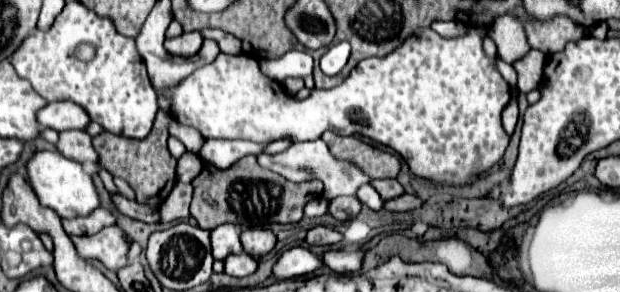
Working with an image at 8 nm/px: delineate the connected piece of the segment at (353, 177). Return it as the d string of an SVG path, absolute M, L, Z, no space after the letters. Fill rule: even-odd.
M314 139L314 141L304 141L304 143L296 143L290 145L286 151L278 153L278 155L258 155L258 163L264 169L272 169L274 173L282 175L284 179L292 181L292 183L304 183L304 181L312 181L312 179L320 179L320 181L330 181L330 183L338 183L338 191L332 189L332 197L342 197L342 195L356 195L358 187L372 181L358 165L350 163L350 161L342 161L332 157L328 145L322 139Z

